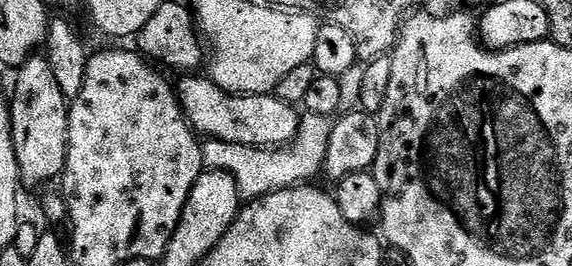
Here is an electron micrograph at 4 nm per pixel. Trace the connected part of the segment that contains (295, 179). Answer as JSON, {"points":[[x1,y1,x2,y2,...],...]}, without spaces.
{"points":[[305,114,301,126,288,148,262,148,260,146,240,146,226,142,206,141,201,148,202,163,210,170,222,170,235,176,242,199,252,200,289,190,292,186,308,183,316,174,322,173,327,156,327,144,331,142,333,122,323,116]]}

